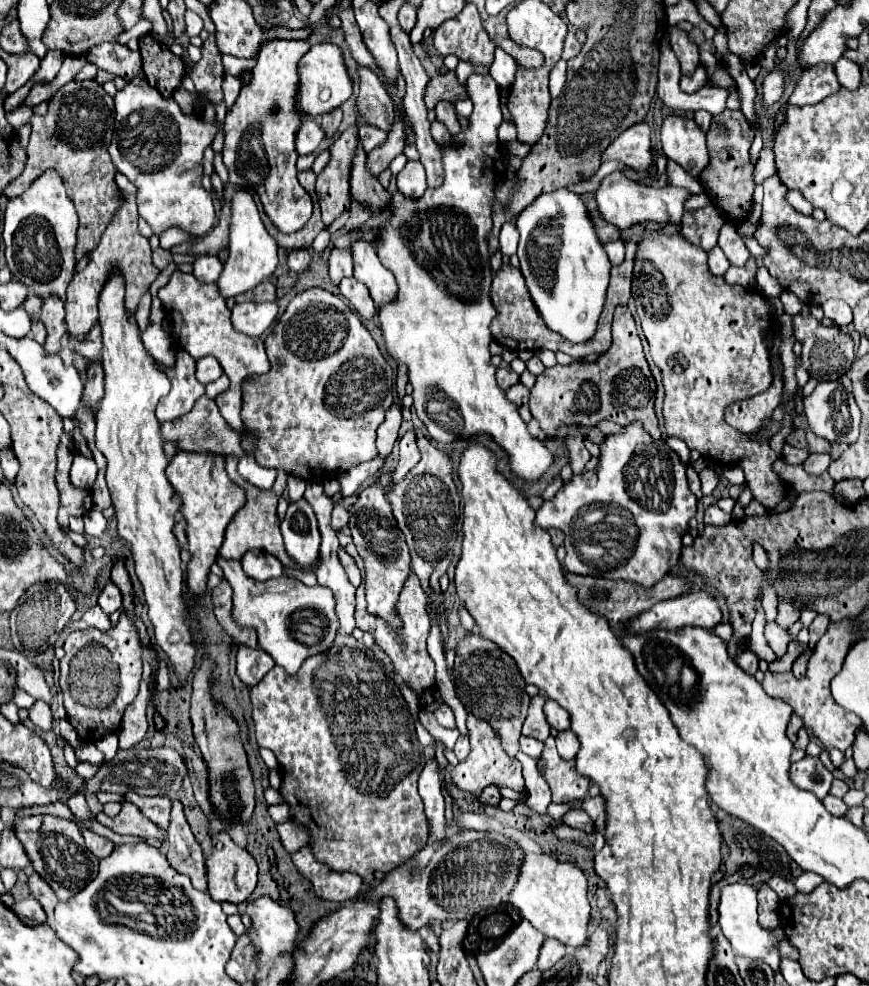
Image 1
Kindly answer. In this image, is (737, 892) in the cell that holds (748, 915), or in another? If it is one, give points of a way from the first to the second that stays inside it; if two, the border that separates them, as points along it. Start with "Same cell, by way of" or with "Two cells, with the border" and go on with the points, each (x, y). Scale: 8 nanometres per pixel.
Same cell, by way of (743, 904)

